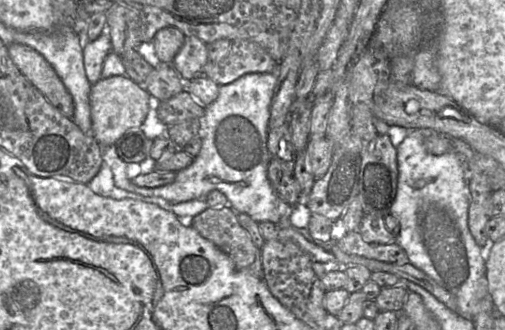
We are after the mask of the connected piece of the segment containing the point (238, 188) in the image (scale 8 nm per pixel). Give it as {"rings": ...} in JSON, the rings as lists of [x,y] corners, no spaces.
{"rings":[[[250,73],[241,76],[232,83],[220,85],[218,97],[205,107],[202,117],[199,118],[198,136],[201,138],[202,146],[193,162],[185,169],[177,172],[172,183],[160,187],[149,187],[153,191],[150,196],[136,191],[129,192],[144,197],[160,197],[170,203],[180,203],[204,199],[212,190],[218,190],[226,196],[228,205],[236,213],[245,213],[257,223],[270,222],[277,225],[280,222],[280,213],[283,216],[289,215],[291,206],[279,199],[268,179],[270,161],[267,142],[268,124],[276,82],[277,78],[274,73]]]}

